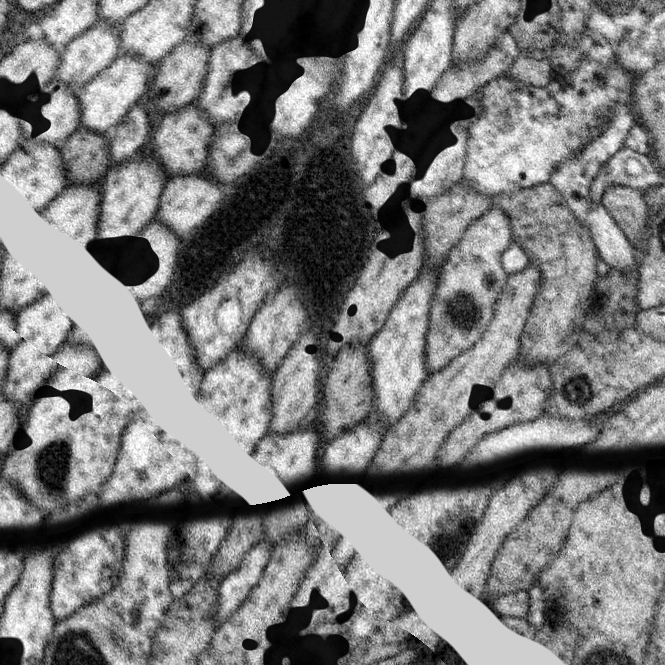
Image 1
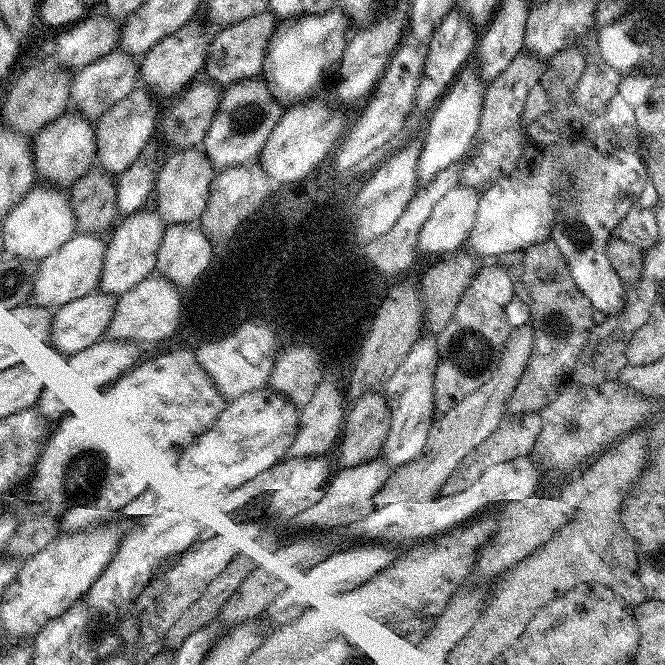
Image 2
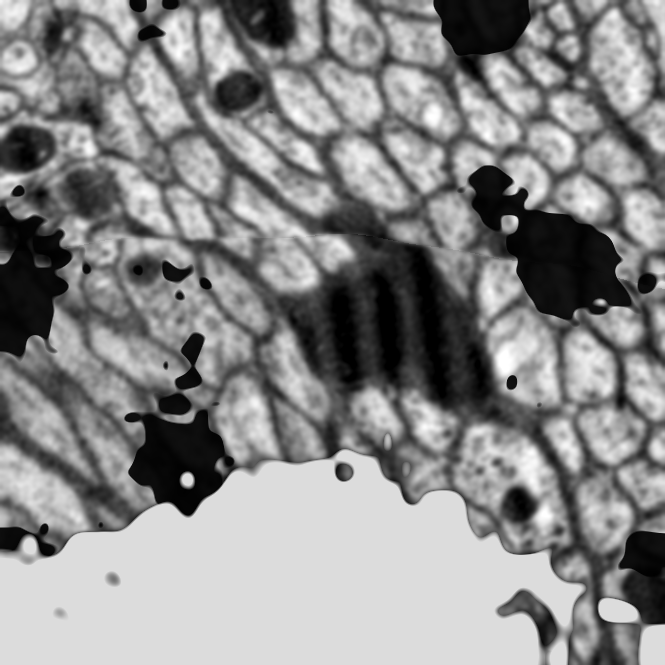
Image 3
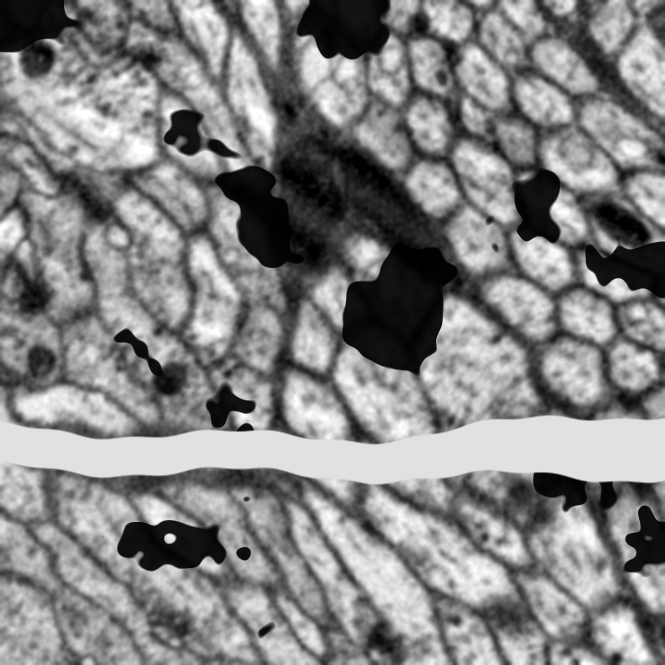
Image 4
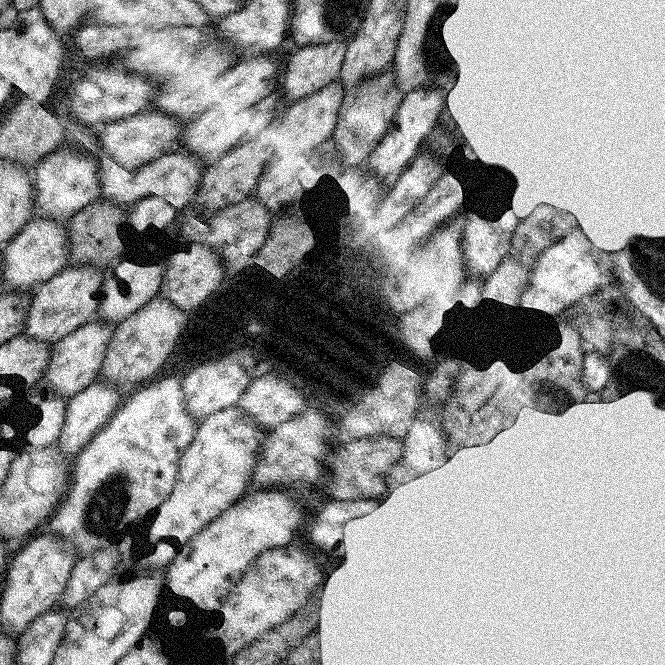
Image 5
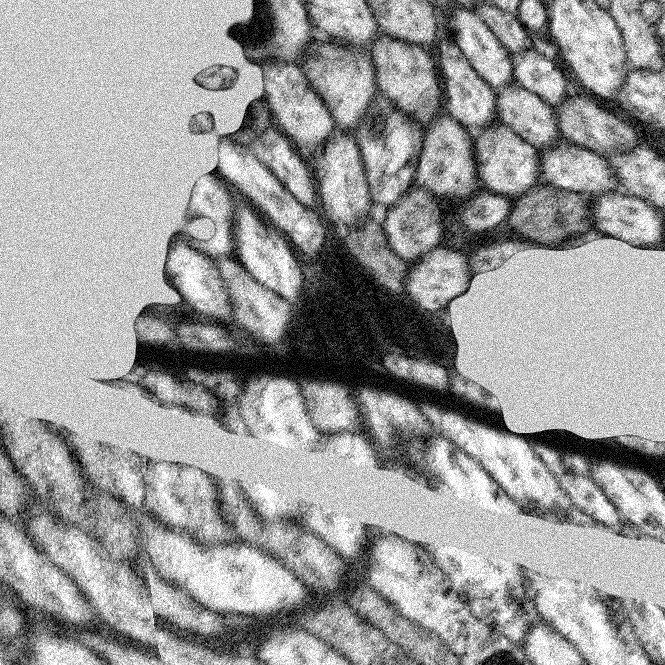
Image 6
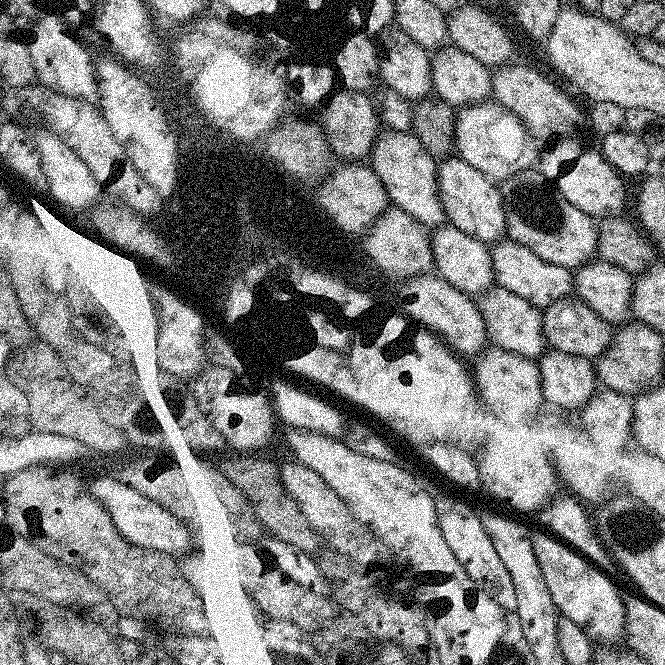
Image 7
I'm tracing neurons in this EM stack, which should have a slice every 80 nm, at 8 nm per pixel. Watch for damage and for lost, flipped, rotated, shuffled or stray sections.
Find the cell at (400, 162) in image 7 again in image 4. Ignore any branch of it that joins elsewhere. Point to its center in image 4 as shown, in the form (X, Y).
(485, 174)

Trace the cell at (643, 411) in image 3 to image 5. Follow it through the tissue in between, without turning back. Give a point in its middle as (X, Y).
(17, 365)

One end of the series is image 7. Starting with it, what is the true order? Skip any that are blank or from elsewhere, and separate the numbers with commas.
7, 4, 1, 2, 5, 6, 3

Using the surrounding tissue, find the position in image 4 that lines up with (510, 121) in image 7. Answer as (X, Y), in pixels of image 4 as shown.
(583, 136)

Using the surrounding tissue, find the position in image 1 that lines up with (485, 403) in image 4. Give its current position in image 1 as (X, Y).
(75, 434)

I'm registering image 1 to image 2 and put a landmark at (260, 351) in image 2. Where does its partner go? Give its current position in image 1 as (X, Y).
(235, 316)

